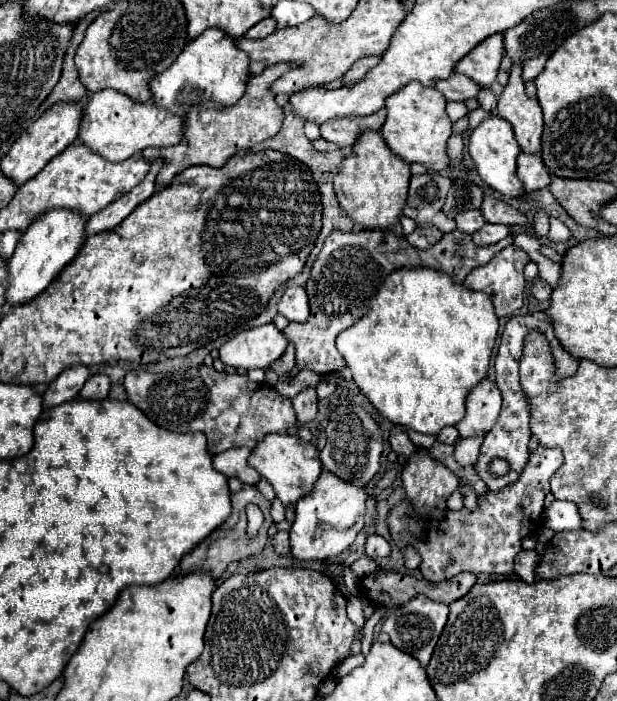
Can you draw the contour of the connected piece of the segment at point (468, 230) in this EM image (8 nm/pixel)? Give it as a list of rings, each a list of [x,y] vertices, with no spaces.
[[[467,210],[467,212],[459,212],[455,216],[455,224],[457,224],[457,230],[461,230],[465,234],[473,234],[485,224],[485,218],[481,216],[479,210]]]

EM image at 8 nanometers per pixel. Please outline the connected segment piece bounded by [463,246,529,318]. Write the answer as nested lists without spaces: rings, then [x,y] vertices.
[[[509,246],[509,248],[501,250],[501,252],[497,252],[495,258],[493,258],[489,264],[485,264],[485,266],[481,266],[481,268],[475,268],[475,270],[465,278],[463,284],[465,284],[467,288],[471,288],[471,290],[487,292],[487,294],[491,296],[493,304],[495,304],[497,316],[499,316],[499,318],[507,318],[507,316],[511,316],[513,312],[517,312],[517,310],[523,306],[523,296],[525,296],[523,292],[525,292],[525,286],[527,286],[525,276],[523,276],[523,268],[525,268],[527,262],[529,262],[527,252],[523,252],[523,250],[515,248],[515,246]]]

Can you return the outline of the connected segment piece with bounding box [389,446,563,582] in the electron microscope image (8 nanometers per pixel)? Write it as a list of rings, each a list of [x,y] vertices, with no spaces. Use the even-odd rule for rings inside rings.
[[[537,446],[537,450],[531,452],[529,462],[517,482],[497,492],[489,490],[477,496],[475,510],[447,510],[445,518],[441,520],[425,520],[413,510],[409,500],[401,500],[389,512],[389,534],[401,552],[405,552],[407,546],[413,546],[419,552],[419,570],[423,578],[431,582],[449,580],[459,572],[513,574],[513,558],[521,550],[521,536],[529,536],[535,528],[535,518],[543,516],[543,498],[549,492],[549,478],[559,470],[561,464],[563,456],[559,448]],[[407,516],[421,522],[423,540],[413,536],[413,532],[405,524]]]

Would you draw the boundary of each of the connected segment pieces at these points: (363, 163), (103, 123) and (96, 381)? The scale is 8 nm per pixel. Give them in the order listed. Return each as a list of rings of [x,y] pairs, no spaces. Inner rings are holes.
[[[363,130],[361,136],[357,136],[351,154],[339,164],[339,172],[333,178],[333,188],[341,208],[355,220],[357,226],[391,228],[403,214],[409,178],[409,164],[389,150],[383,136],[375,130]]]
[[[105,89],[93,94],[85,104],[79,140],[87,144],[93,152],[99,152],[103,158],[111,162],[121,162],[149,146],[165,148],[179,144],[179,140],[183,138],[183,120],[185,118],[175,116],[165,108],[157,108],[153,102],[137,102],[123,92]]]
[[[93,374],[81,390],[81,398],[85,400],[103,400],[107,398],[111,388],[111,380],[105,374]]]

